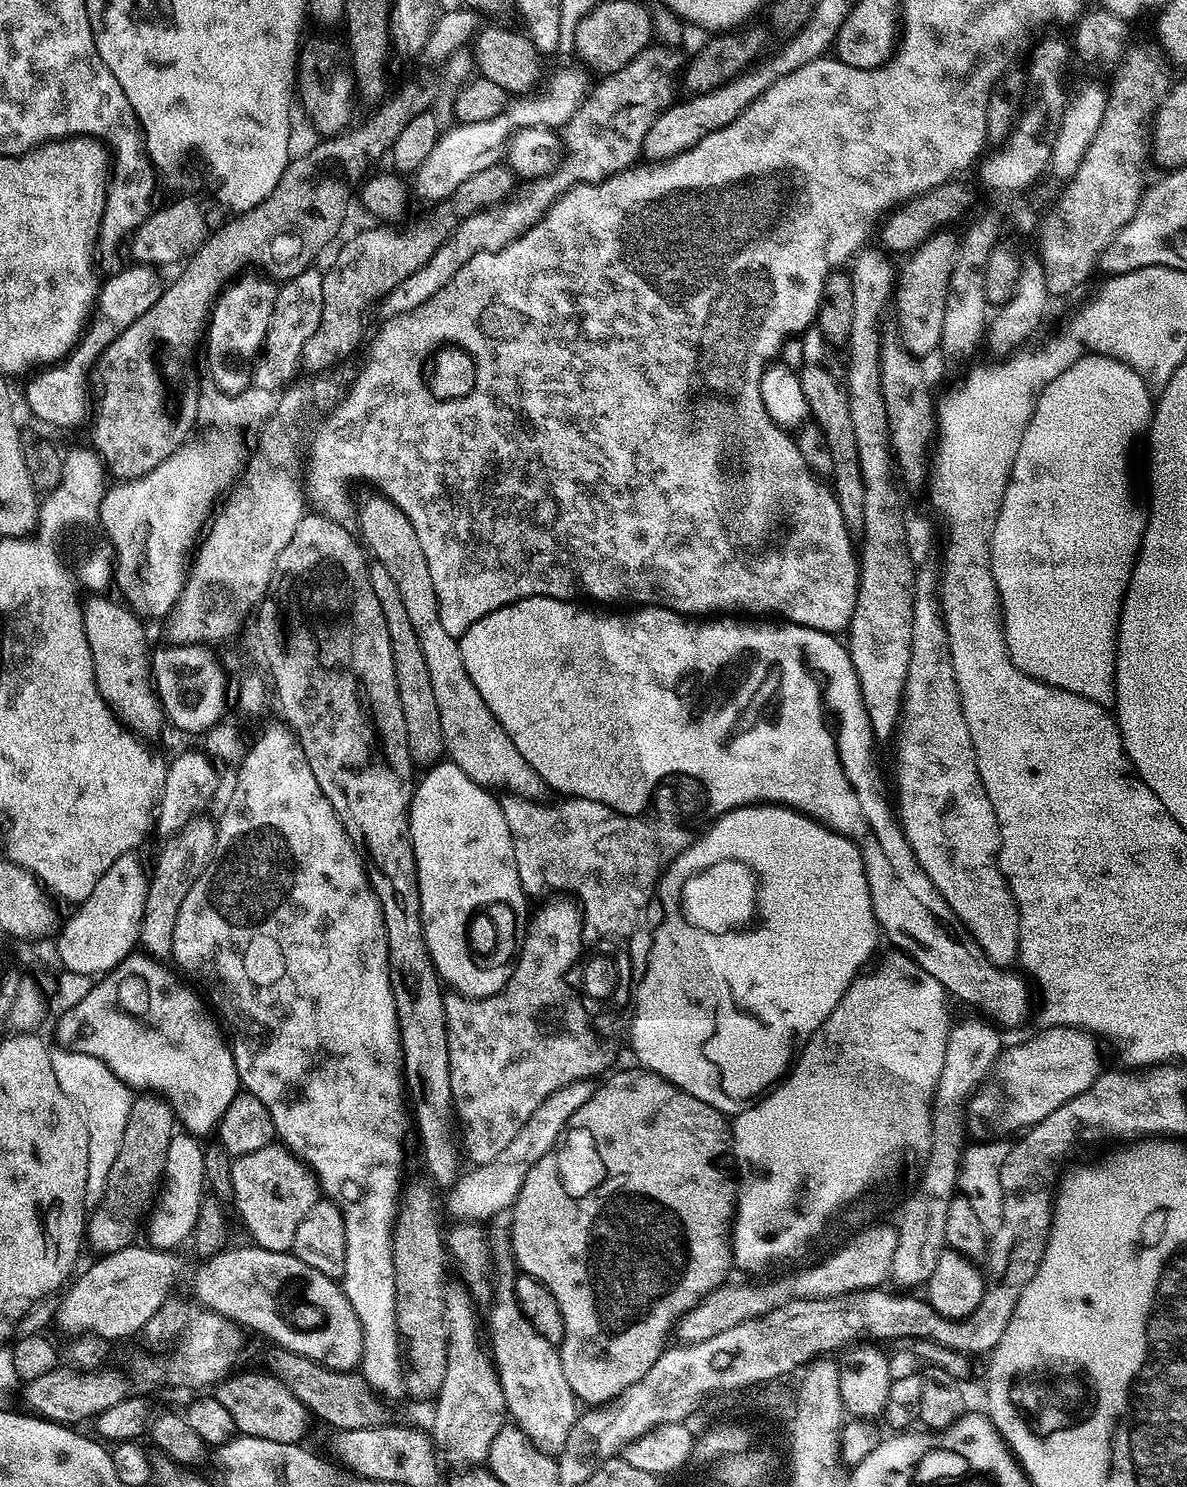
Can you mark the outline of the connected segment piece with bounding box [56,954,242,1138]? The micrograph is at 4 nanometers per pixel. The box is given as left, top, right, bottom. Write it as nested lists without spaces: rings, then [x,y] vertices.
[[[133,954],[124,959],[93,985],[86,998],[57,1017],[57,1043],[74,1051],[77,1048],[86,1050],[133,1089],[149,1090],[163,1096],[171,1104],[183,1131],[204,1138],[207,1132],[217,1131],[227,1108],[242,1092],[242,1085],[231,1045],[201,995],[194,988],[188,988],[190,986],[177,973],[172,974],[161,964],[144,954]]]

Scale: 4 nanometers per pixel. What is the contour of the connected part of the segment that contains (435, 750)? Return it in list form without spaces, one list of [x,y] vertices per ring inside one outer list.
[[[372,562],[368,565],[370,586],[382,606],[382,618],[386,618],[386,630],[390,630],[390,650],[394,650],[394,674],[398,678],[398,698],[402,698],[402,718],[406,718],[406,738],[410,754],[417,765],[431,766],[445,755],[442,738],[442,718],[438,718],[438,702],[434,702],[434,690],[430,686],[430,673],[422,646],[418,646],[418,634],[406,615],[402,594],[398,594],[398,582],[390,578],[386,566]]]

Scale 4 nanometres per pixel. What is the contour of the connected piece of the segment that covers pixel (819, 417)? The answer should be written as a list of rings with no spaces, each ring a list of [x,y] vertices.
[[[812,358],[805,359],[799,369],[802,382],[802,394],[806,394],[808,411],[811,419],[824,431],[826,442],[830,448],[833,459],[833,470],[830,475],[831,483],[840,480],[840,492],[836,495],[839,500],[844,500],[844,507],[848,508],[846,522],[849,528],[856,524],[860,529],[864,526],[864,517],[860,514],[860,489],[864,487],[860,463],[858,462],[858,442],[854,442],[854,425],[850,422],[850,402],[845,381],[840,380],[824,364]]]

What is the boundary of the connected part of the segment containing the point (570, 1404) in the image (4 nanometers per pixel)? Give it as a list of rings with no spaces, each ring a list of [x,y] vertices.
[[[497,1291],[490,1311],[490,1356],[500,1379],[507,1415],[526,1433],[535,1448],[547,1454],[559,1454],[564,1451],[570,1426],[576,1421],[578,1401],[570,1390],[570,1382],[566,1382],[566,1374],[562,1374],[557,1345],[546,1342],[546,1338],[530,1326],[511,1291]]]

